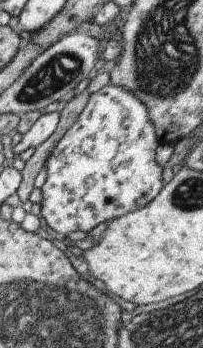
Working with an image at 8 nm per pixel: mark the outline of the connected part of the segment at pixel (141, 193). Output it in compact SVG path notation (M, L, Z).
M108 84L89 95L79 119L69 127L45 161L47 181L42 187L41 215L49 228L61 238L74 231L91 232L105 221L118 219L151 203L165 185L164 165L157 163L156 149L159 144L147 109L131 91Z

